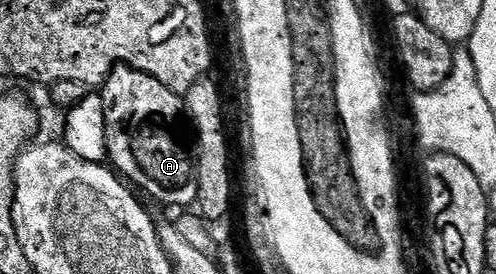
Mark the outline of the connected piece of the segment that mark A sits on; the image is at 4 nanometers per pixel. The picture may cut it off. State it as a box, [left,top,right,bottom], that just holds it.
[99,64,197,208]

